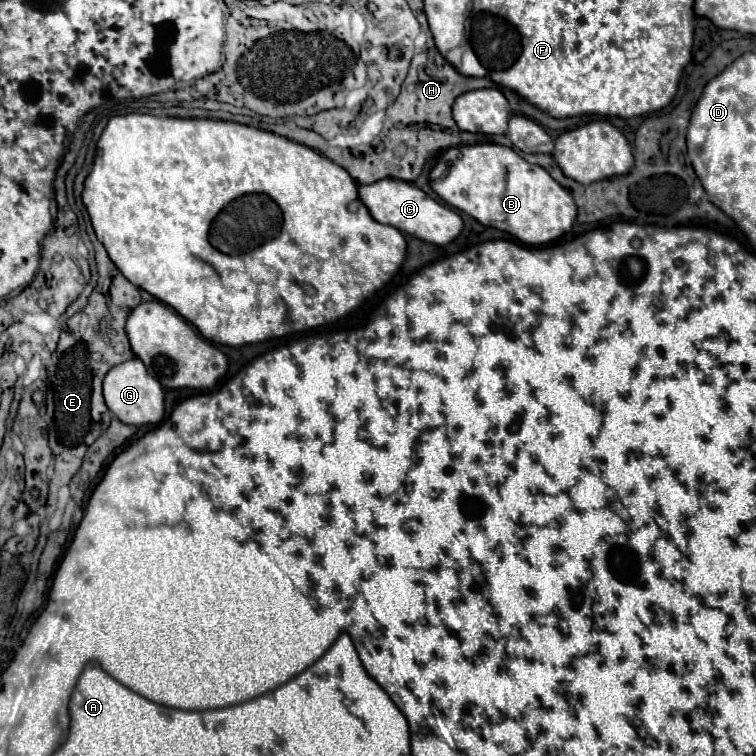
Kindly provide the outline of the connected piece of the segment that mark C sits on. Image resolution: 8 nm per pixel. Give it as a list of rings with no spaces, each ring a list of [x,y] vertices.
[[[386,178],[386,180],[378,180],[374,184],[360,186],[358,194],[360,194],[360,202],[368,206],[370,214],[378,222],[390,224],[414,238],[424,240],[424,242],[444,246],[444,244],[452,242],[462,232],[462,218],[452,208],[436,202],[434,198],[430,198],[428,194],[424,194],[418,186],[414,186],[410,182]]]

